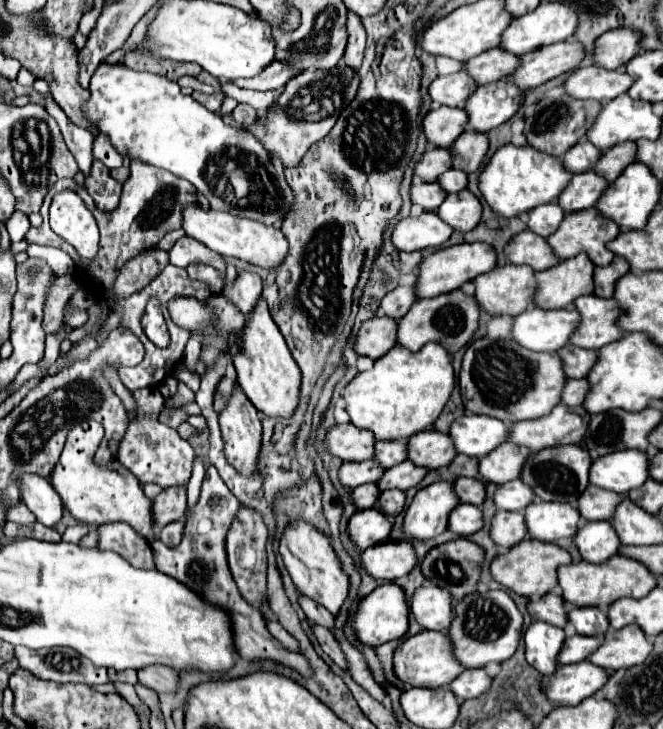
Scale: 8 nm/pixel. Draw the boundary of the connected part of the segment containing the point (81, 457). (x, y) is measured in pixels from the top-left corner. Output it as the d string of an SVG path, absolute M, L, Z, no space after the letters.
M84 420L76 424L66 438L64 452L60 456L54 474L50 476L50 482L64 500L64 506L72 512L72 516L78 522L94 524L94 526L102 526L110 522L126 522L152 544L156 540L152 500L144 496L138 478L134 478L134 474L130 474L130 470L126 470L118 460L112 460L112 464L106 466L96 466L92 462L92 456L98 450L102 438L104 438L104 428L100 422Z

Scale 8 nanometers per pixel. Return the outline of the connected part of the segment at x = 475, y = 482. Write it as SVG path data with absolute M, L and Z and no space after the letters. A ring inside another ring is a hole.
M458 478L454 484L456 484L458 496L464 502L482 506L482 502L486 500L486 484L482 480L478 480L478 478Z

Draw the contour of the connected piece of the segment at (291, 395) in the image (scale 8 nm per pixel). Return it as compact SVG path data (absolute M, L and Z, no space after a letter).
M262 300L258 304L258 310L252 314L250 326L242 328L238 334L238 352L232 356L232 362L238 372L238 384L248 396L248 400L254 404L258 412L264 416L274 418L290 418L300 402L300 368L294 362L278 326L274 326L274 320L268 314L268 306Z

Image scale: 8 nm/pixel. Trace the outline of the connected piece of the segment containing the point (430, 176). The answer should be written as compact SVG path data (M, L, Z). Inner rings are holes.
M428 148L414 168L414 176L424 182L436 182L440 174L452 168L452 152L448 148Z

